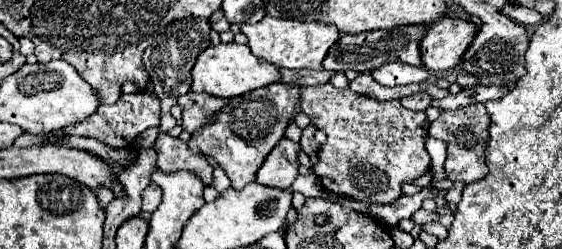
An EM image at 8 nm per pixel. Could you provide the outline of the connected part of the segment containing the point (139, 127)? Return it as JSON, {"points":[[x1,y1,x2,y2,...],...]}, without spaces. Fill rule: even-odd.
{"points":[[138,91,132,95,122,95,114,105,98,107,98,111,92,117,88,117,80,123,69,125,64,128,64,132,70,136,98,139,112,149,134,149,134,139,142,131,146,131,148,127,156,127,158,123,160,123,160,99,150,91]]}

